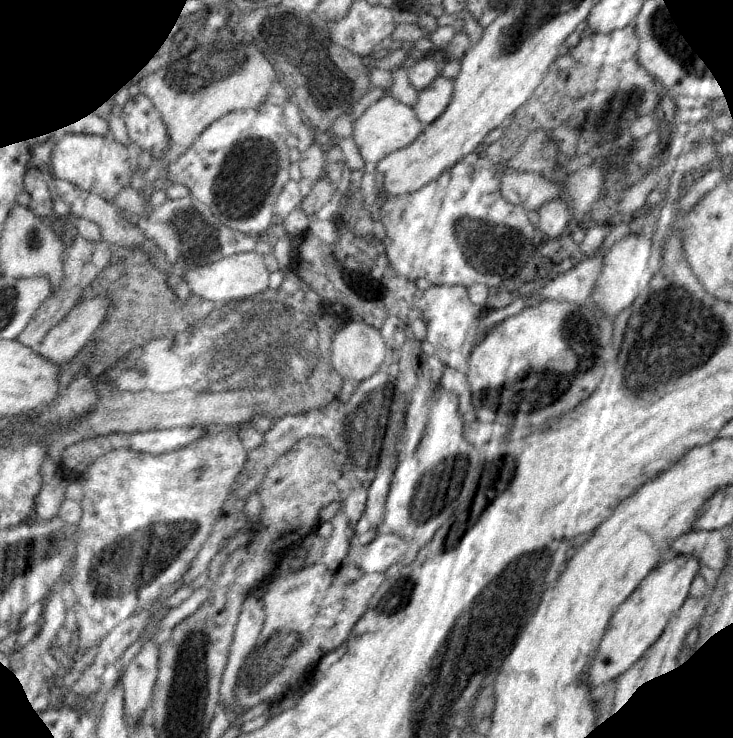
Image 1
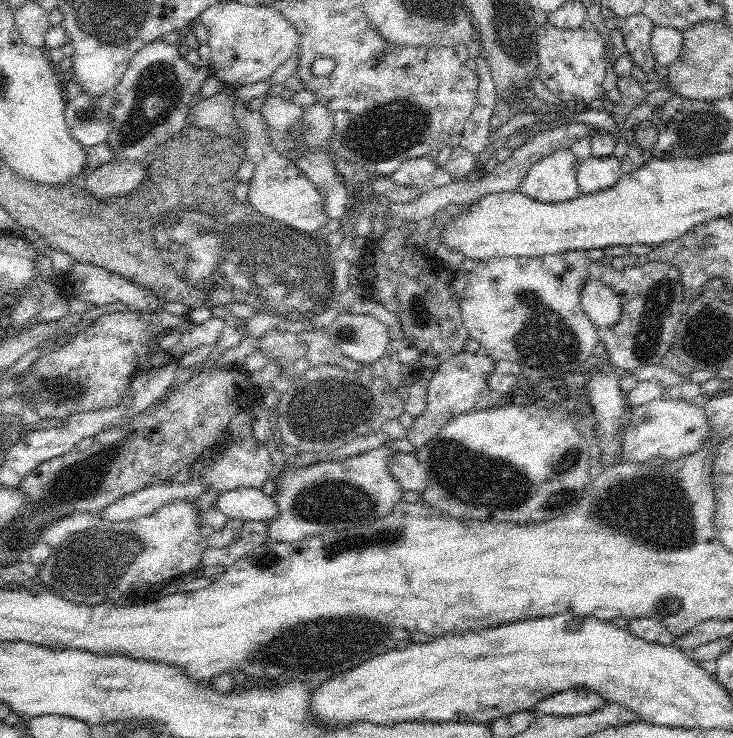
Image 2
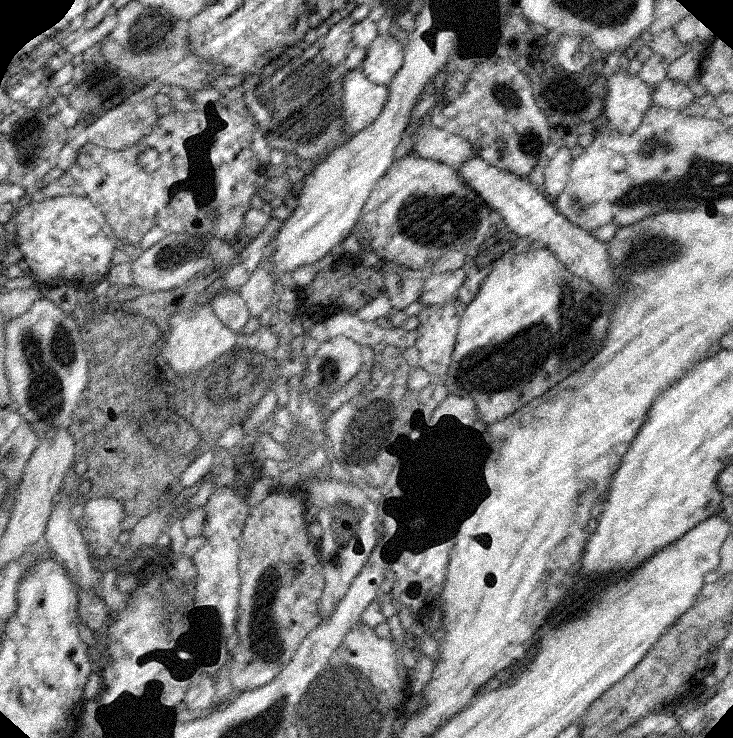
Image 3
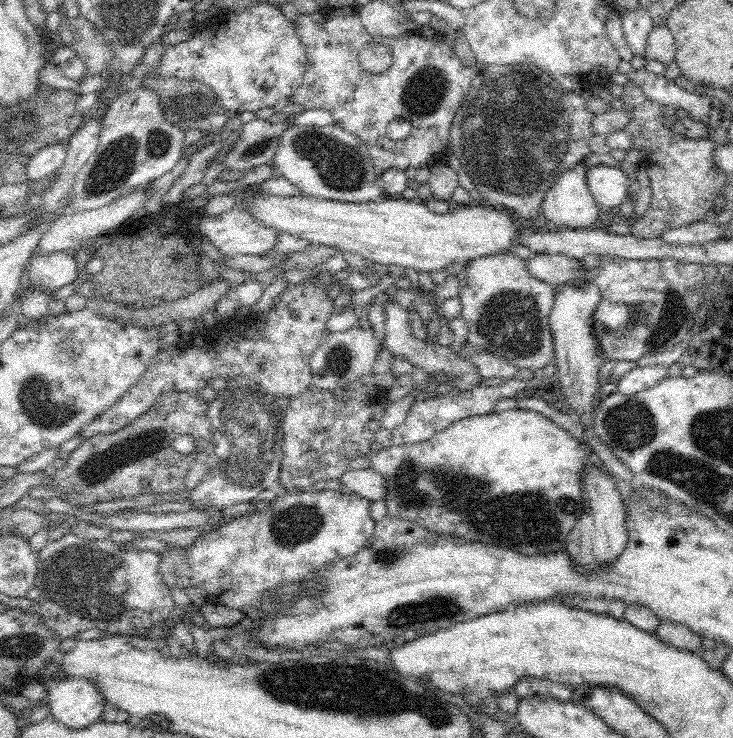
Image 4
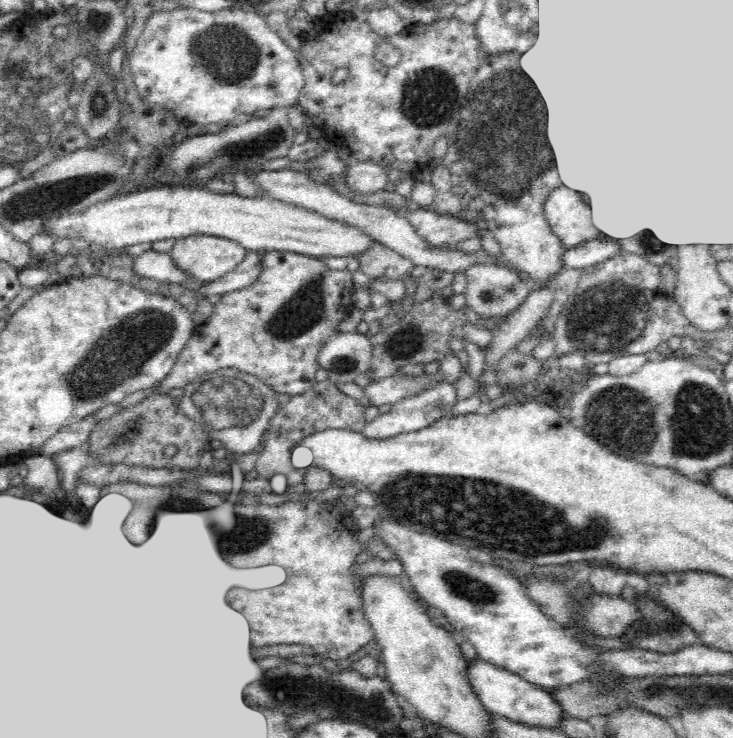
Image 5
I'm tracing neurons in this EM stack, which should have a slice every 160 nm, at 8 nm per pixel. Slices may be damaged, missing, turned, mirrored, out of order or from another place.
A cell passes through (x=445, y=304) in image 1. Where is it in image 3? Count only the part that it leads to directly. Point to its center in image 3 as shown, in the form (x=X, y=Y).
(x=438, y=329)

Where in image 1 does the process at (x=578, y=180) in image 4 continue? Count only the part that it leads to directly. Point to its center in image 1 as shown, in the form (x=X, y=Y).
(x=388, y=125)

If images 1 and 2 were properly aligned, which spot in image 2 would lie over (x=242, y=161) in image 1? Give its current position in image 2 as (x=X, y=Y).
(x=403, y=110)

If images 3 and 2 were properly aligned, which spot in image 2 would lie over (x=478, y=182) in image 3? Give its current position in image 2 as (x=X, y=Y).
(x=580, y=334)

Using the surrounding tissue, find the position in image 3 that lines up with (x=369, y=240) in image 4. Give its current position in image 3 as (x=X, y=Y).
(x=273, y=281)

